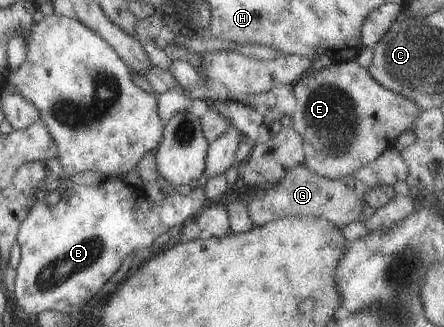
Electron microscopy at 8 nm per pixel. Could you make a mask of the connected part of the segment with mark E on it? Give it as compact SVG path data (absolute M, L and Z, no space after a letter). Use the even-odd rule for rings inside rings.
M352 59L331 61L318 71L306 72L292 85L295 98L290 128L302 139L306 170L322 178L344 178L361 166L376 160L396 138L412 130L420 108L399 94L380 86Z

